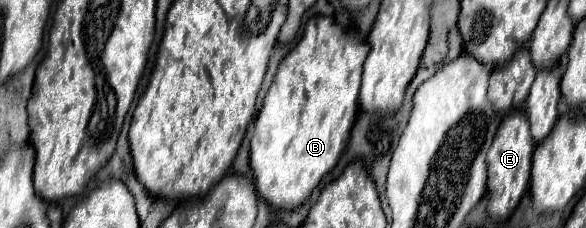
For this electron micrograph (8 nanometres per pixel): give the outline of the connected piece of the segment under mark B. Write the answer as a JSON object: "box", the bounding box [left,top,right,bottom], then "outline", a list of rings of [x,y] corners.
{"box":[251,16,369,210],"outline":[[[315,16],[307,22],[303,38],[281,62],[275,80],[265,96],[263,108],[255,120],[255,132],[251,138],[251,168],[255,174],[255,186],[259,196],[277,210],[299,208],[321,182],[321,178],[337,164],[343,148],[349,140],[349,132],[359,112],[359,88],[363,62],[369,54],[369,44],[363,42],[353,30],[339,26],[333,18]]]}

